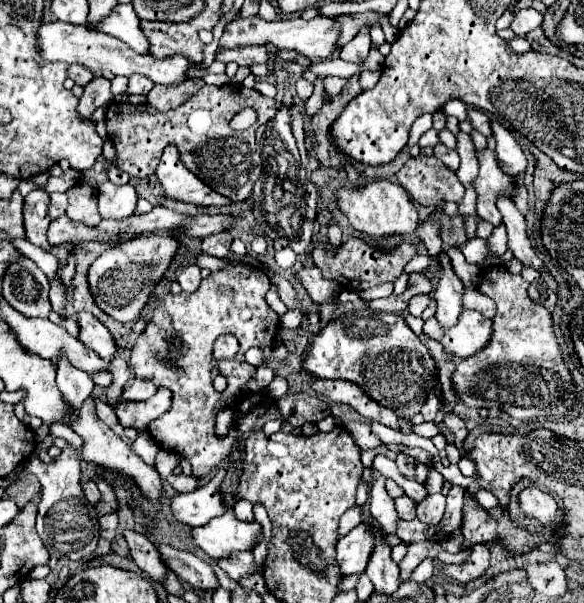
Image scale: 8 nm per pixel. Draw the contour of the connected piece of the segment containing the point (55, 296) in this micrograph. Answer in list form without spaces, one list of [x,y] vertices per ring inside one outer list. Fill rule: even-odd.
[[[58,277],[50,283],[50,303],[52,303],[52,309],[56,313],[60,313],[64,309],[64,289],[60,287],[60,279]]]

